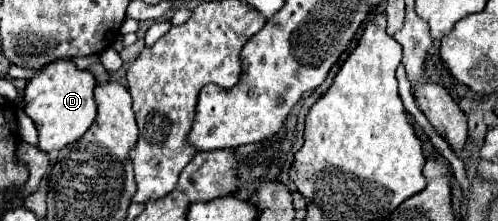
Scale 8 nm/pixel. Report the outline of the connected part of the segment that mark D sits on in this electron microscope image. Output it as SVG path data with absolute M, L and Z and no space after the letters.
M57 60L47 64L45 70L33 76L23 92L23 110L33 120L39 142L37 148L43 152L61 150L71 142L77 142L93 124L97 116L97 106L93 100L95 78L87 70L75 68L69 60Z

